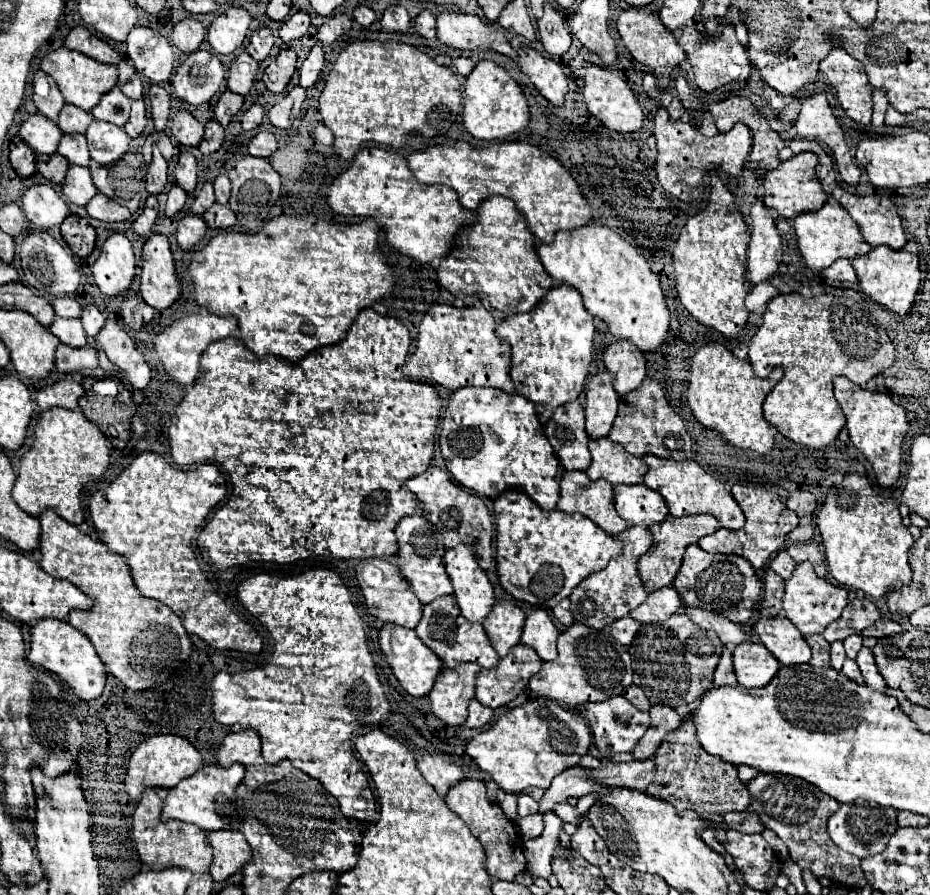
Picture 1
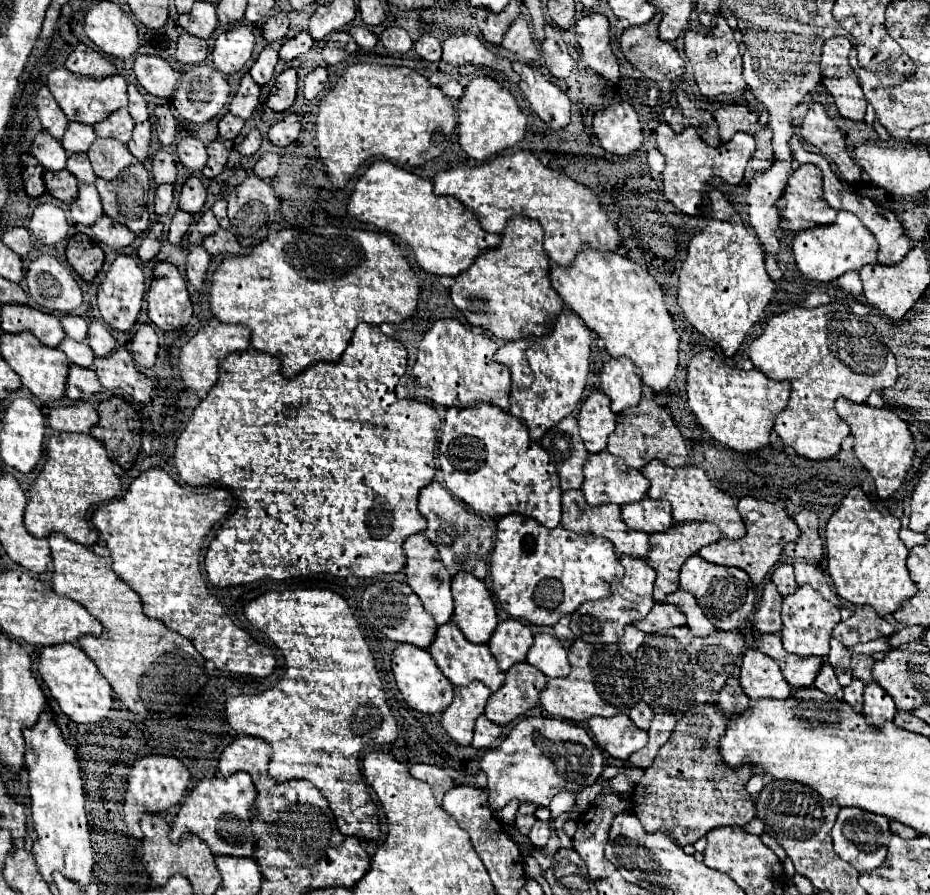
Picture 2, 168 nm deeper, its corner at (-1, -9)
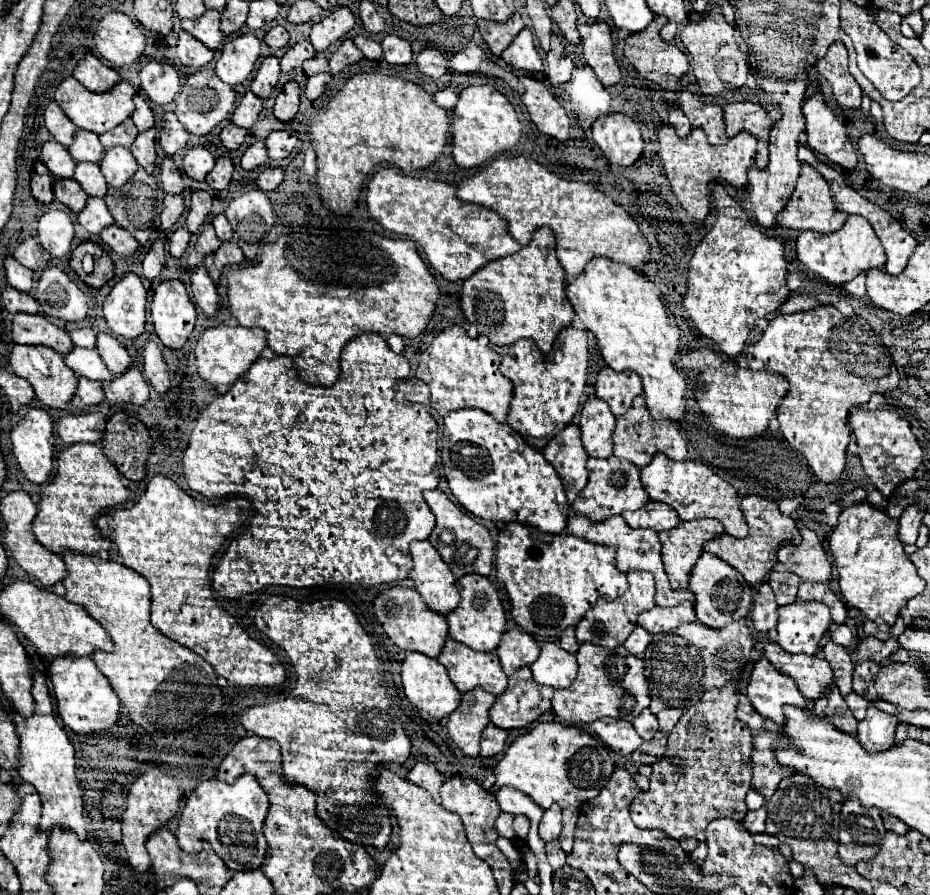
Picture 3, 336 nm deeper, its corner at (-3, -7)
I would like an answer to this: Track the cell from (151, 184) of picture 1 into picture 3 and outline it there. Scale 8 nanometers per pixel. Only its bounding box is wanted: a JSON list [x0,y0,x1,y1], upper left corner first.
[161,195,185,231]

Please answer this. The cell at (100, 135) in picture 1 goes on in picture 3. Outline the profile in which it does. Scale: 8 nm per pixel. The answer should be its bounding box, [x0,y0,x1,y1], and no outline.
[101,147,139,187]

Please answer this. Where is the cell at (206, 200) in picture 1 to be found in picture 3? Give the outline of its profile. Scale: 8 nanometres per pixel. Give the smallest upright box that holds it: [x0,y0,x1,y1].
[195,225,221,257]

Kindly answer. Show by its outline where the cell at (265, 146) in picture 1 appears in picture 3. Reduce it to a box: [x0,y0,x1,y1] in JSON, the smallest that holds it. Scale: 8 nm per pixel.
[257,167,283,191]

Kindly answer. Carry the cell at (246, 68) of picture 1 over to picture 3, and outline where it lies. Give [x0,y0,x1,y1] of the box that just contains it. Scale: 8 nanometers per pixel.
[231,91,263,129]

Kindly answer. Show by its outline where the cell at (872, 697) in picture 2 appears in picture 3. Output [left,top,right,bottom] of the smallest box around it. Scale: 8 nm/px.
[857,705,897,753]

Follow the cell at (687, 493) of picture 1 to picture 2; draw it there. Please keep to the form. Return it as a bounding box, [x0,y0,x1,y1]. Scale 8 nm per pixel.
[641,461,745,539]

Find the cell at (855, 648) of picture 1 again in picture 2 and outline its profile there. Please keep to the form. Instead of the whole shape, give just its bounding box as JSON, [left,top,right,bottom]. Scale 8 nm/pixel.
[851,653,875,683]

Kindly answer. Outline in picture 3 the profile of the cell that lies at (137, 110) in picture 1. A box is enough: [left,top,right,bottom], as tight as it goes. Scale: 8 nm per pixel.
[131,129,157,173]

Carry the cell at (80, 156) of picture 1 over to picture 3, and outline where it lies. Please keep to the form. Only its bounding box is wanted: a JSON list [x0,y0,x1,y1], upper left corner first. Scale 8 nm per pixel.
[75,163,107,197]

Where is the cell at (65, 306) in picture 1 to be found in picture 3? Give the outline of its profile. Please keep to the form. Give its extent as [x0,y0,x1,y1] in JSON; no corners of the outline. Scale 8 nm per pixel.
[71,327,97,349]

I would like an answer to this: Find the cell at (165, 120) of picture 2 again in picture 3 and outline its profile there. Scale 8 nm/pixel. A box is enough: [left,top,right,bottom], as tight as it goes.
[159,113,189,155]

